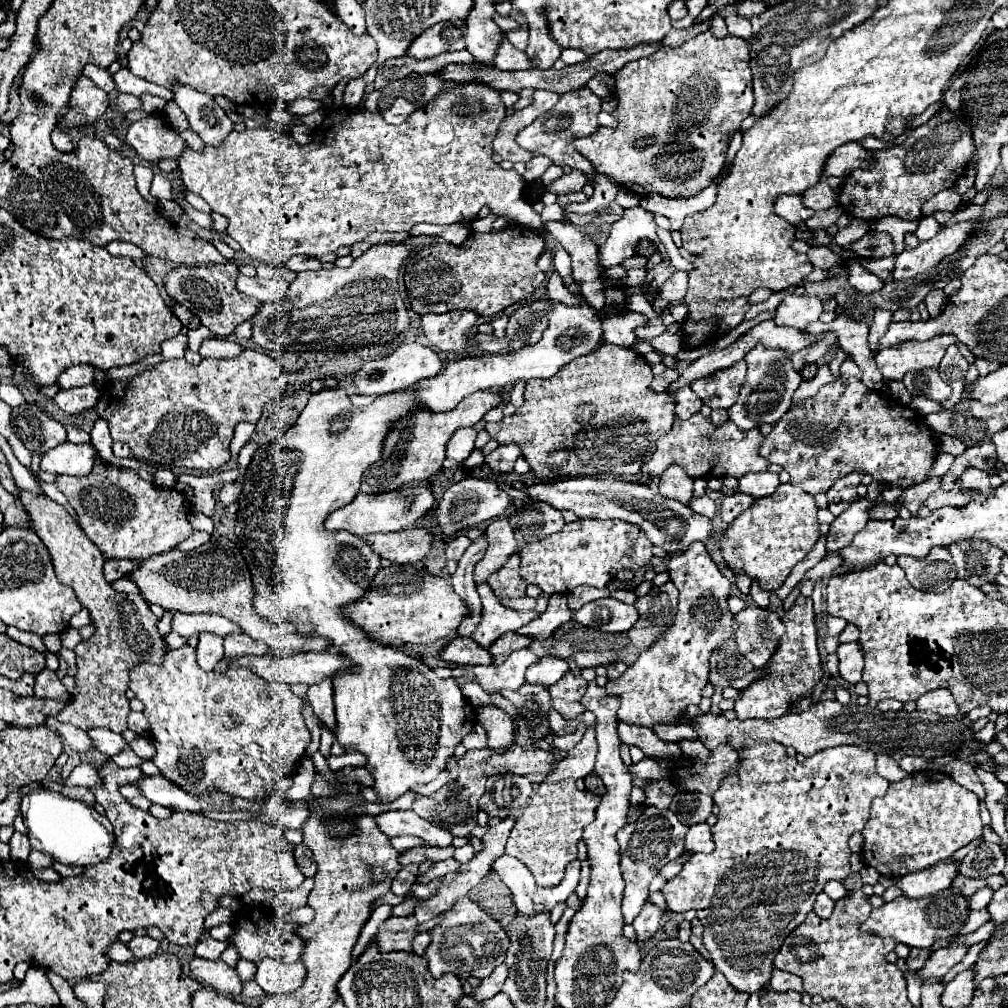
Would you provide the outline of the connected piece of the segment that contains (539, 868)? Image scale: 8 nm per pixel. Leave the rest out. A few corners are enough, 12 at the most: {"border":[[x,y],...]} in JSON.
{"border":[[594,729],[546,775],[506,853],[540,887],[564,879],[600,797],[578,791]]}

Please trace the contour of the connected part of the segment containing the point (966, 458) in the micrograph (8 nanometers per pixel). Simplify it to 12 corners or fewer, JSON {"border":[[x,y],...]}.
{"border":[[992,443],[976,445],[958,455],[942,477],[950,491],[964,469],[990,471],[996,467]]}

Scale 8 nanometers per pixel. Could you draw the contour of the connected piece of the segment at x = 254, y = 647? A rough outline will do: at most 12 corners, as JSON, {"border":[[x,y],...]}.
{"border":[[244,633],[224,637],[228,659],[268,655],[268,645]]}

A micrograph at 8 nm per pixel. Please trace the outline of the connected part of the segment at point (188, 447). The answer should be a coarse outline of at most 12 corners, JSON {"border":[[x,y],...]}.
{"border":[[266,353],[170,359],[104,383],[112,439],[214,471],[286,391]]}

